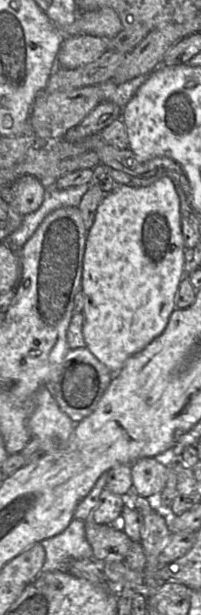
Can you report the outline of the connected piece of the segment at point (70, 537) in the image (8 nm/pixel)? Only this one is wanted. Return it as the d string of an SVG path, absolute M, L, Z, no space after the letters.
M75 517L62 532L45 538L40 543L46 553L41 571L46 567L51 572L69 572L69 562L72 559L94 558L85 535L85 521Z

